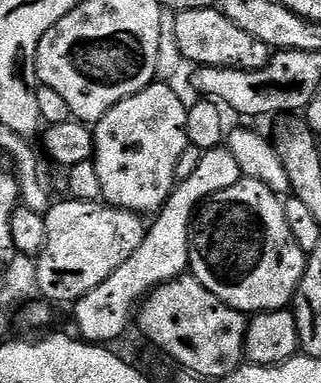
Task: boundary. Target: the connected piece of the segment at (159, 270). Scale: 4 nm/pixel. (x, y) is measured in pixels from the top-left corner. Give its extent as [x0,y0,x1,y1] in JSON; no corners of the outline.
[72,145,242,344]

